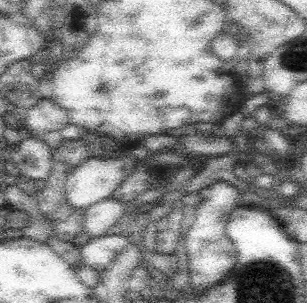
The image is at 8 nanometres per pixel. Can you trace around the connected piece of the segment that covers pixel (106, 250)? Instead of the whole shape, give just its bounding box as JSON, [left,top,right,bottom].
[80,235,128,273]

